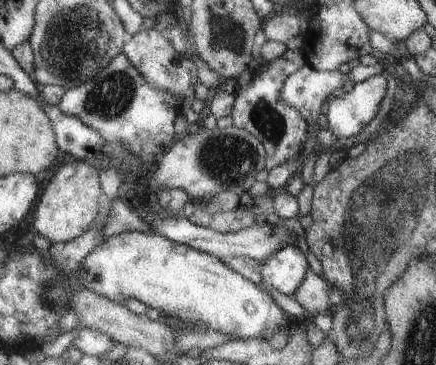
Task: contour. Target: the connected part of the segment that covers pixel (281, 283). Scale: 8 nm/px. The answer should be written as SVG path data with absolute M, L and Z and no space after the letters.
M296 244L283 247L261 269L261 289L273 289L286 296L295 295L310 272L305 252Z

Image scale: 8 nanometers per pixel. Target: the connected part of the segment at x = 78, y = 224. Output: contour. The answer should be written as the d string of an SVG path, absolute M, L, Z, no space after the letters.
M75 160L61 166L43 190L43 194L37 202L37 208L34 209L34 231L40 236L48 237L51 243L69 243L89 231L94 221L98 219L104 203L100 172L97 165L89 164L86 161Z

